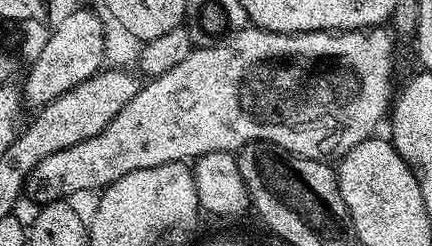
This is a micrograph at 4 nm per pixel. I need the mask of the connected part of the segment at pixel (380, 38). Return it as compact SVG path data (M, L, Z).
M252 24L246 25L246 27L246 30L234 29L228 38L224 38L215 46L195 48L189 53L187 60L175 64L175 68L171 68L171 72L163 72L150 77L146 81L149 83L146 86L144 83L138 89L137 95L124 106L119 112L119 116L115 116L115 120L111 120L111 124L107 124L107 128L103 128L103 132L99 132L79 144L71 144L69 148L63 148L59 152L51 152L51 156L39 160L37 167L29 173L29 179L25 182L25 190L29 192L33 190L33 198L37 204L60 202L72 199L74 197L72 194L81 194L84 190L100 192L115 180L127 176L127 172L162 166L168 162L196 160L202 158L207 152L219 152L220 150L236 152L249 142L272 142L281 150L285 150L289 154L298 154L301 158L333 160L338 156L344 156L351 148L355 148L355 144L374 137L378 133L377 125L380 124L384 114L386 117L393 94L391 90L393 88L394 35L384 25L367 30L312 30L306 34L280 34L270 30L258 30Z

